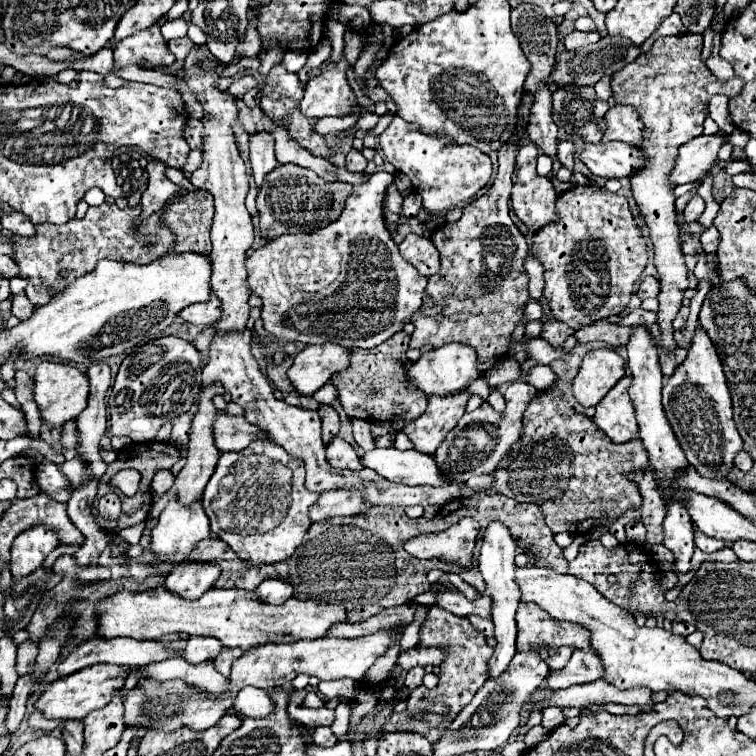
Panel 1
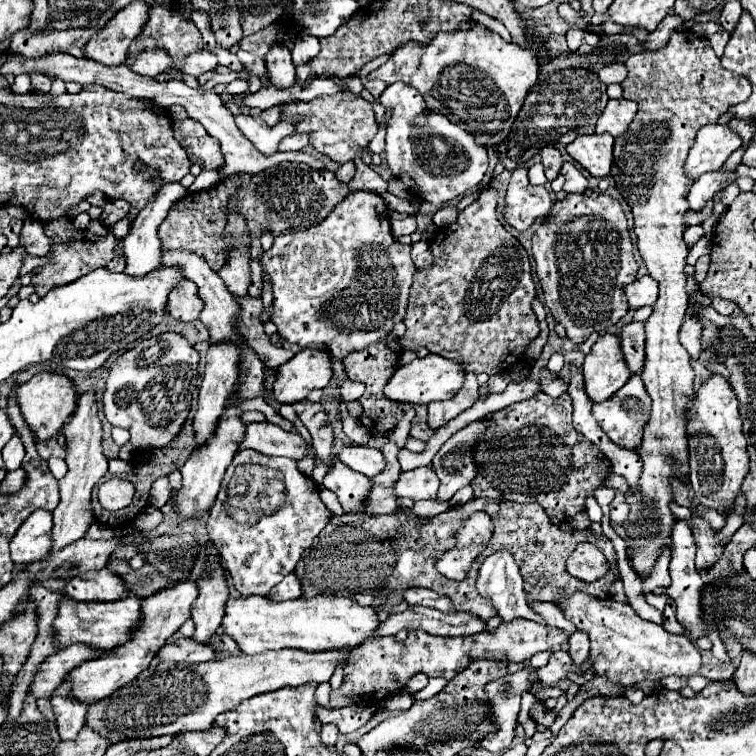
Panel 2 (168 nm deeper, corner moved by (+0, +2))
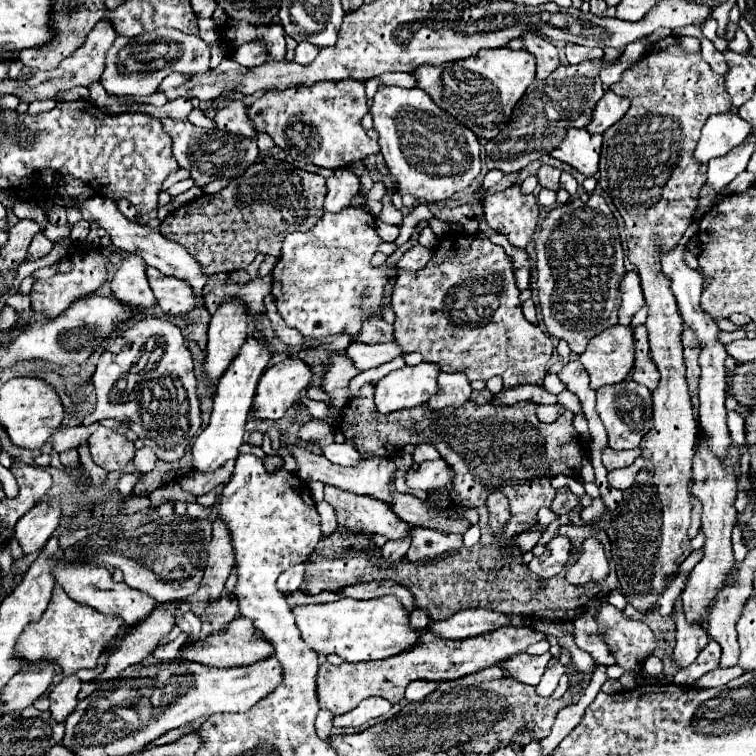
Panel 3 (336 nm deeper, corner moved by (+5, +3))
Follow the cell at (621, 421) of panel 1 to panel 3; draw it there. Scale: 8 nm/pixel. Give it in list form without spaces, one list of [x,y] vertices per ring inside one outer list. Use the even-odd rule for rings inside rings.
[[[622,381],[616,385],[604,385],[604,389],[598,389],[598,415],[606,427],[608,433],[608,445],[612,449],[636,449],[642,441],[642,437],[652,431],[652,393],[636,381]]]

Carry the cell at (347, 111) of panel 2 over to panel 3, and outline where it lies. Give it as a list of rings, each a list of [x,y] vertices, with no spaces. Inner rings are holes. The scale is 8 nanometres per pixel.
[[[320,81],[316,85],[296,85],[284,91],[266,91],[248,107],[248,117],[258,133],[268,133],[292,159],[326,169],[342,169],[378,153],[378,143],[366,135],[360,123],[368,113],[366,101],[364,83],[360,81]]]

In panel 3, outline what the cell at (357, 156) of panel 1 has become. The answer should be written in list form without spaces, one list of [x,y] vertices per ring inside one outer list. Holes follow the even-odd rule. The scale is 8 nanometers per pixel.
[[[342,167],[336,169],[326,183],[328,183],[328,195],[324,201],[324,211],[338,213],[344,207],[350,207],[352,197],[358,195],[360,179],[348,167]]]

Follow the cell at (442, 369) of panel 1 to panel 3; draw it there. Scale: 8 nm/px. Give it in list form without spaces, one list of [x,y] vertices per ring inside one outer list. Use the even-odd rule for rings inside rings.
[[[420,363],[416,367],[404,365],[402,369],[388,373],[376,383],[378,413],[388,415],[426,403],[438,391],[438,375],[440,369],[434,363]]]

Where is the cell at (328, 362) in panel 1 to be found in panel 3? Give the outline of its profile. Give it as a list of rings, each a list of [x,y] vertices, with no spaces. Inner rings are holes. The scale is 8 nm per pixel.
[[[286,357],[272,365],[258,381],[252,405],[254,417],[270,421],[282,419],[286,409],[294,405],[298,393],[310,385],[310,379],[310,367],[296,357]]]

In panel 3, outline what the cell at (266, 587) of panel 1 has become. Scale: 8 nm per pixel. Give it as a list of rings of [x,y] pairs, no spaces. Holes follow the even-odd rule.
[[[304,563],[294,565],[290,569],[286,569],[280,577],[278,577],[278,589],[282,593],[290,593],[290,591],[298,591],[300,583],[304,579]]]

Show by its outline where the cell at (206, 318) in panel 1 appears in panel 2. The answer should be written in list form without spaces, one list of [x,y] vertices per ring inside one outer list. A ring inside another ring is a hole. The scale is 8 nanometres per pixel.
[[[181,280],[169,294],[167,312],[181,322],[197,320],[203,308],[205,308],[205,302],[201,302],[197,294],[197,286],[193,286],[193,282],[189,280]]]

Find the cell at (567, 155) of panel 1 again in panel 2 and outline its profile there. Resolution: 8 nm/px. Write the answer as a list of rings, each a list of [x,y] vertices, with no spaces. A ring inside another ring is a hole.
[[[565,162],[563,164],[561,174],[567,178],[565,180],[565,186],[563,186],[565,192],[583,192],[587,188],[587,178],[571,162]]]

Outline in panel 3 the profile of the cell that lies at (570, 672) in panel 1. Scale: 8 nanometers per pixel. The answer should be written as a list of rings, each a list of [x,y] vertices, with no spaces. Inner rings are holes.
[[[518,653],[518,655],[512,655],[510,659],[506,659],[504,663],[500,663],[500,667],[504,671],[508,671],[508,675],[512,679],[516,679],[518,683],[538,685],[548,661],[550,661],[550,653],[540,655],[540,657],[532,657],[528,653]]]

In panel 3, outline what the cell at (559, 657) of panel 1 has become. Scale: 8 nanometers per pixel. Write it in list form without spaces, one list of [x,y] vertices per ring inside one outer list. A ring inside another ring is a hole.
[[[590,607],[580,619],[574,621],[576,631],[574,631],[574,641],[576,645],[590,653],[592,659],[596,659],[596,665],[614,665],[614,657],[608,653],[608,647],[604,645],[604,641],[600,641],[600,631],[596,625],[596,609],[598,607]]]

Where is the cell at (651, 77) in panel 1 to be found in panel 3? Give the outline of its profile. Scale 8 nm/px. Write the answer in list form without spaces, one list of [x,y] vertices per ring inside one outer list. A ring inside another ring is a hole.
[[[666,37],[658,41],[648,55],[644,55],[638,63],[626,69],[618,83],[610,85],[616,95],[628,97],[632,101],[628,113],[612,125],[604,133],[604,145],[600,155],[598,181],[600,187],[612,197],[618,213],[624,219],[626,235],[628,235],[628,259],[636,267],[640,275],[640,285],[644,293],[644,301],[648,305],[648,333],[650,333],[650,351],[652,359],[662,375],[660,385],[652,393],[654,401],[654,429],[646,433],[640,443],[642,455],[650,455],[654,463],[654,471],[642,469],[634,485],[624,491],[622,503],[612,511],[612,519],[602,527],[608,533],[612,545],[612,559],[616,563],[616,575],[620,581],[620,589],[628,603],[640,613],[648,613],[656,607],[654,597],[662,595],[666,589],[666,579],[676,575],[678,565],[692,553],[688,549],[688,541],[692,541],[700,531],[700,501],[692,497],[692,453],[698,441],[698,423],[692,415],[692,403],[686,385],[686,367],[682,359],[682,331],[684,323],[678,315],[676,299],[672,297],[670,279],[660,271],[660,257],[674,249],[682,239],[686,227],[692,223],[692,215],[698,205],[698,191],[704,185],[704,169],[692,153],[700,139],[700,131],[710,115],[726,113],[732,109],[730,95],[724,87],[724,77],[716,75],[710,65],[704,61],[700,53],[700,41],[694,37]]]

